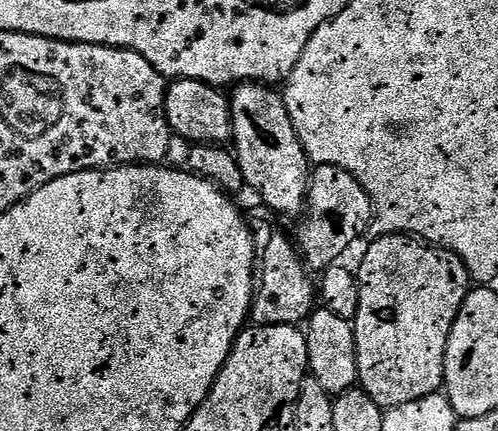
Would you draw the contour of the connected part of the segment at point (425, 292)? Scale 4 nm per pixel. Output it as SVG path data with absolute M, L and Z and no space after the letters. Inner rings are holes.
M378 236L372 241L374 244L365 252L361 265L356 265L355 275L359 286L359 310L357 317L352 320L353 337L357 343L357 379L359 387L371 398L382 410L398 408L407 402L415 402L424 396L432 396L442 387L445 378L445 351L447 350L447 338L451 334L451 326L459 314L465 299L471 291L469 271L463 261L454 253L448 252L446 248L434 246L428 242L422 242L412 236Z

